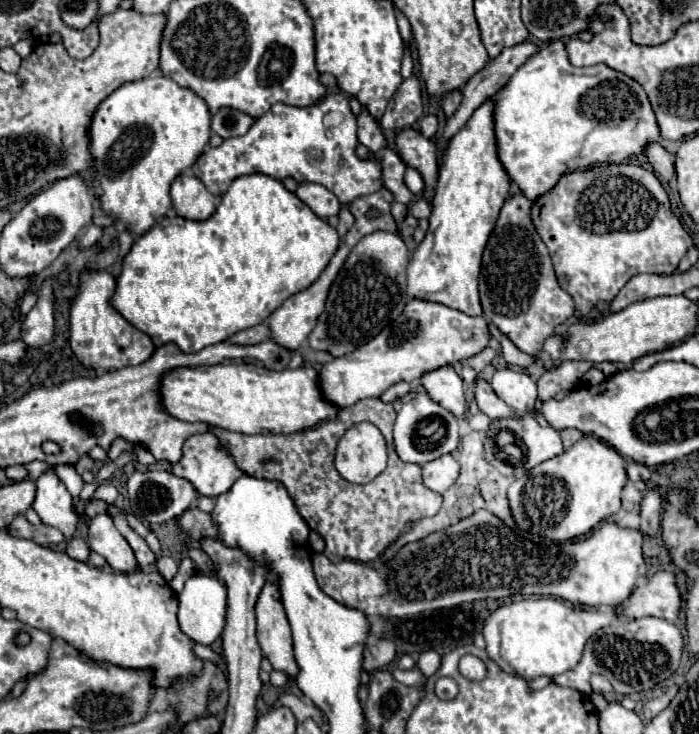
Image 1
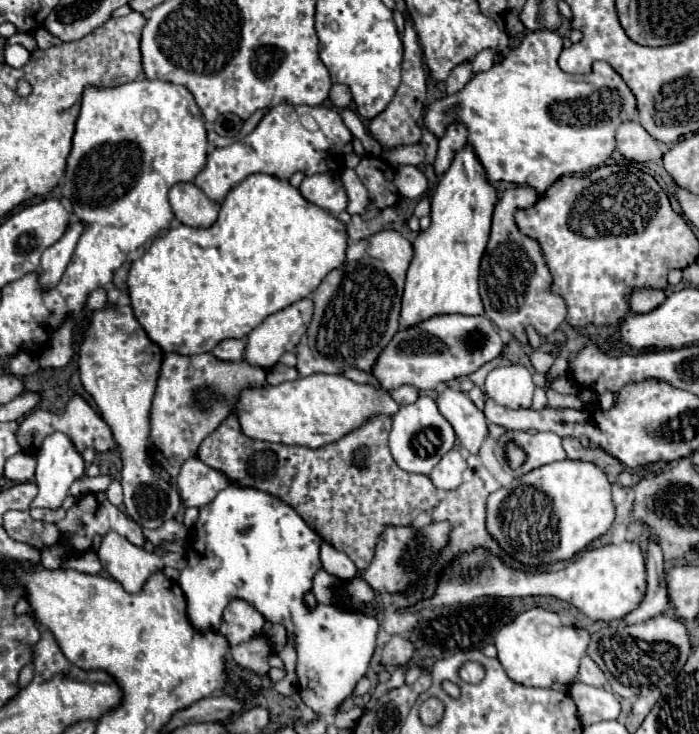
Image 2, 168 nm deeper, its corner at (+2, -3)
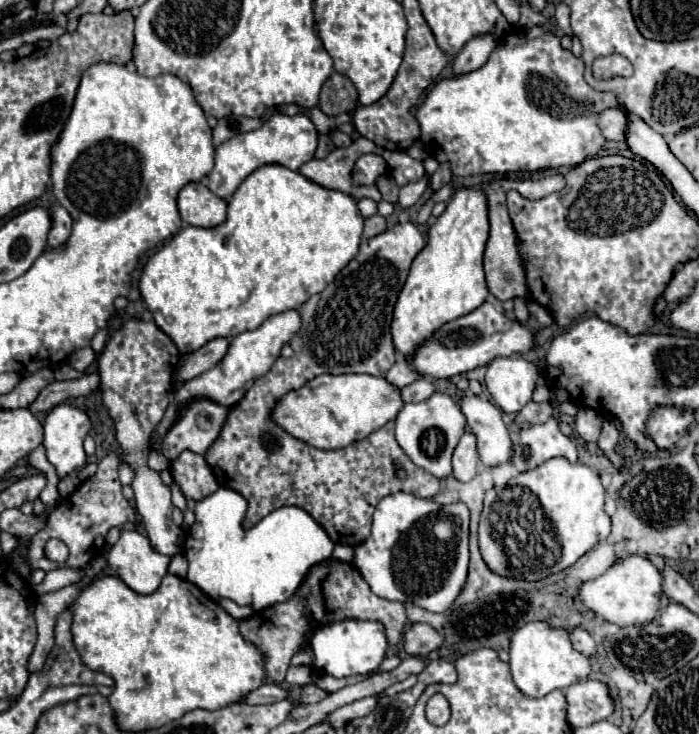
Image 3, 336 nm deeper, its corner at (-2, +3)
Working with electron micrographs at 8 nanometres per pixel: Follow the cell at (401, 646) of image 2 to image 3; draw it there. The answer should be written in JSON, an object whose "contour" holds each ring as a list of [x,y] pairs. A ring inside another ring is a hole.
{"contour":[[[413,623],[403,635],[403,647],[409,655],[427,655],[443,643],[443,635],[427,623]]]}

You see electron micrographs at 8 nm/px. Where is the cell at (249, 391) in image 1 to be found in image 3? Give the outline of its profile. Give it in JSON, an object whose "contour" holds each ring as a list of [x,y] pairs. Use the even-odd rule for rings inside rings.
{"contour":[[[319,375],[299,391],[289,391],[273,409],[271,417],[293,437],[317,447],[317,449],[343,449],[355,441],[365,439],[369,433],[381,429],[387,421],[393,421],[401,411],[403,399],[399,387],[391,385],[385,377],[373,375]]]}

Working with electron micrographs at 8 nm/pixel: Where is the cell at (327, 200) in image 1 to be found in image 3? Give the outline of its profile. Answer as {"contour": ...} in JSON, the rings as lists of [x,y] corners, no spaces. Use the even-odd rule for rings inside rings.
{"contour":[[[359,137],[349,147],[343,147],[343,155],[331,151],[325,159],[307,161],[305,165],[301,165],[299,171],[321,187],[343,191],[357,199],[371,197],[377,201],[377,199],[381,199],[381,193],[375,187],[355,187],[353,179],[351,179],[351,171],[353,171],[357,157],[361,157],[365,153],[377,153],[377,151],[383,151],[383,149],[373,145],[373,141]]]}

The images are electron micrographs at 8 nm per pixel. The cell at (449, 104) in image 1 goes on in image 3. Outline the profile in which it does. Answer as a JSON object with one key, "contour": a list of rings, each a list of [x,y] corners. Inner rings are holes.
{"contour":[[[483,35],[481,37],[473,37],[453,59],[453,73],[461,75],[461,73],[469,73],[473,69],[479,69],[491,55],[491,51],[495,49],[497,39],[493,35]]]}

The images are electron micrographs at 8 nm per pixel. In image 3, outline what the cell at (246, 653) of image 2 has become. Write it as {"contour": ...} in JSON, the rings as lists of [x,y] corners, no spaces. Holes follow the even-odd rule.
{"contour":[[[327,559],[307,573],[303,585],[297,589],[293,597],[289,597],[289,601],[271,605],[263,611],[257,611],[249,619],[239,621],[239,629],[249,643],[255,643],[263,651],[267,675],[275,683],[283,683],[291,657],[305,647],[307,633],[311,633],[319,625],[331,625],[343,619],[363,619],[383,623],[391,645],[397,645],[401,641],[407,625],[407,613],[403,603],[373,595],[353,563]]]}

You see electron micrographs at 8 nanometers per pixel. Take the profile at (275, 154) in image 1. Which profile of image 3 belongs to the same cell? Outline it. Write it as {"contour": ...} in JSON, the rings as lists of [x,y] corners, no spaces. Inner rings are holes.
{"contour":[[[275,113],[267,123],[263,123],[259,129],[241,133],[237,137],[231,137],[229,141],[221,143],[215,149],[215,167],[207,177],[207,187],[217,197],[231,197],[235,189],[241,185],[241,181],[253,173],[257,167],[267,163],[279,163],[287,169],[297,171],[305,161],[309,161],[315,155],[317,149],[317,129],[305,115],[281,115]]]}

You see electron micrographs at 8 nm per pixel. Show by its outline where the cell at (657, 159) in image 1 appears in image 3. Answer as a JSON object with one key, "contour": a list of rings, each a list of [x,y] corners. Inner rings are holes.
{"contour":[[[603,109],[597,117],[597,125],[605,139],[623,141],[625,139],[625,111],[623,109]]]}

